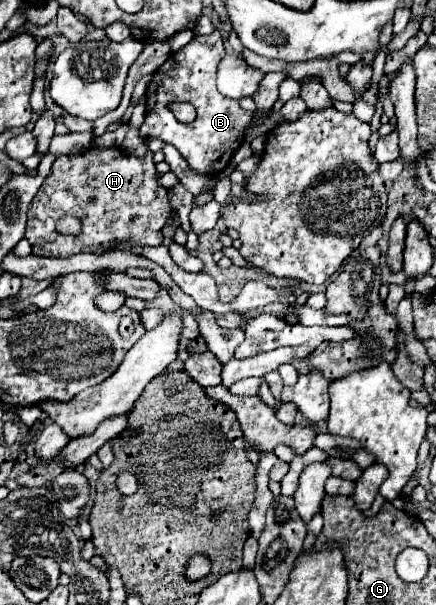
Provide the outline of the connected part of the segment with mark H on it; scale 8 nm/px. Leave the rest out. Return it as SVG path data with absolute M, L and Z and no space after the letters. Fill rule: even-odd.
M88 148L80 154L58 156L52 164L50 174L46 176L40 192L32 200L28 208L28 228L26 238L32 244L32 252L38 256L56 256L66 258L78 252L94 252L102 254L110 250L116 240L130 240L142 246L160 246L162 244L162 226L170 218L170 204L166 198L166 188L156 184L156 168L152 160L152 152L144 158L136 158L122 148ZM60 216L78 216L82 222L82 232L78 236L64 236L56 230L56 222Z

